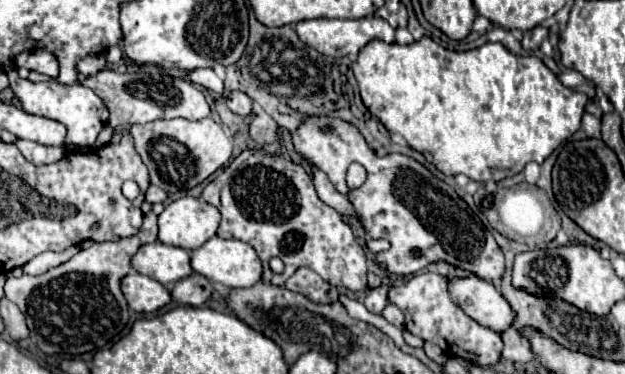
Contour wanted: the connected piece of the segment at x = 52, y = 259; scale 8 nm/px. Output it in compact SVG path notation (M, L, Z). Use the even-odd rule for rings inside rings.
M74 245L69 247L69 249L65 249L65 251L61 251L61 253L47 251L47 253L37 255L37 257L31 259L29 263L25 263L21 269L23 269L23 273L27 273L27 275L43 275L43 273L49 271L51 267L57 267L57 265L69 261L69 259L80 250L81 248L79 245Z

